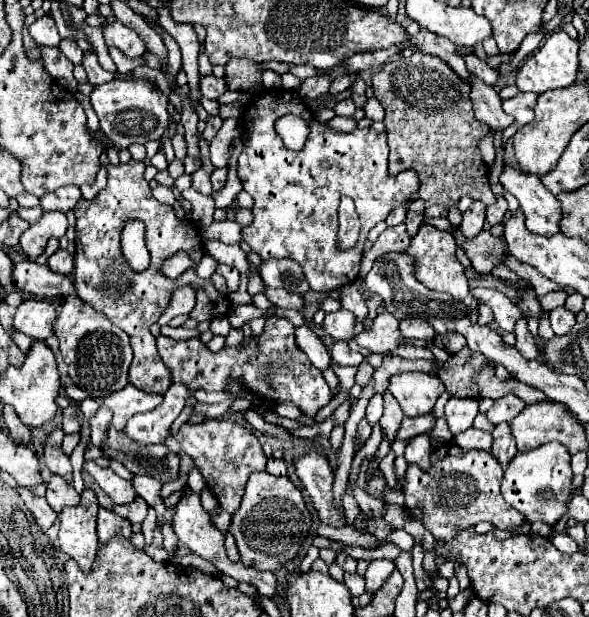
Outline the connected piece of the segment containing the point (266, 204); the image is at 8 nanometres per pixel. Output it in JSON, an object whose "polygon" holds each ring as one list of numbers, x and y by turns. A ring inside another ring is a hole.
{"polygon":[[272,89,272,91,266,91,264,95,254,95,244,109,242,125,246,129,246,143,244,143,242,153,238,155,236,171,238,171,238,179,242,181,244,191,248,191,254,197,254,209,252,209,254,221,250,227,242,229,242,239,264,261,280,259,280,257,292,257,294,261,300,261,300,265,304,265,304,275,308,277,312,291,328,293,332,289,340,289,348,283,354,283,360,271,360,259,364,253,364,241,368,239,368,231,376,223,384,221,398,203,406,201,412,193,418,191,420,183,418,183,416,173,412,171,402,171,398,175,388,173,386,133,378,133,372,127,368,129,356,127,352,133,340,133,336,129,330,129,312,115,312,111,306,107,300,95,294,95,284,89],[286,113,302,117,312,131,308,135,308,143,298,153,284,147,282,139,278,137,274,129,276,119],[342,195,348,195,356,203,356,211,362,221,358,247,350,251,336,249,336,231,338,231,336,209,338,209]]}

